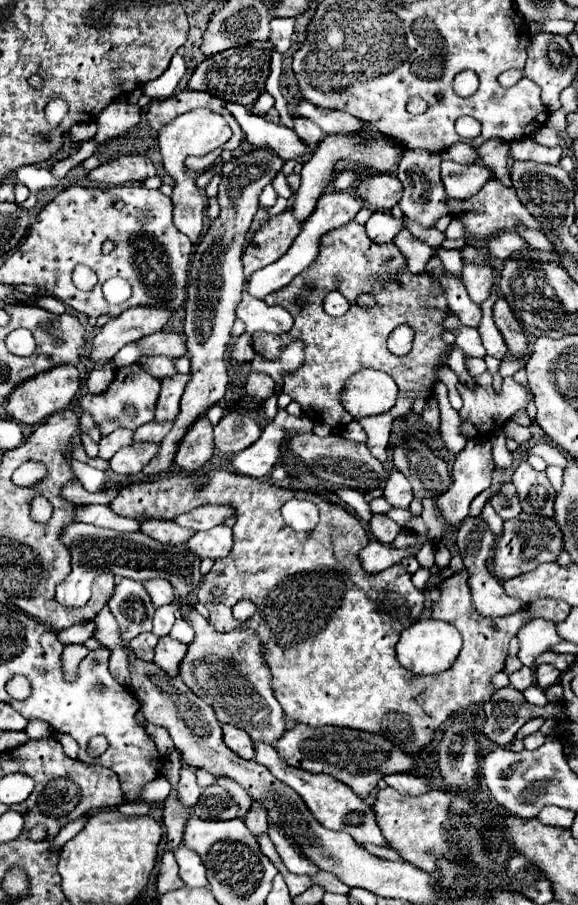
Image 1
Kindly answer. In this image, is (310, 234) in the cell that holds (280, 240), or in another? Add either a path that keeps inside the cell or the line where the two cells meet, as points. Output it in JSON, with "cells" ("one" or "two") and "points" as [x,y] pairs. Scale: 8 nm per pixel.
{"cells":"two","points":[[246,279],[249,279],[257,270],[281,258],[289,250],[299,232],[301,232],[302,223]]}

